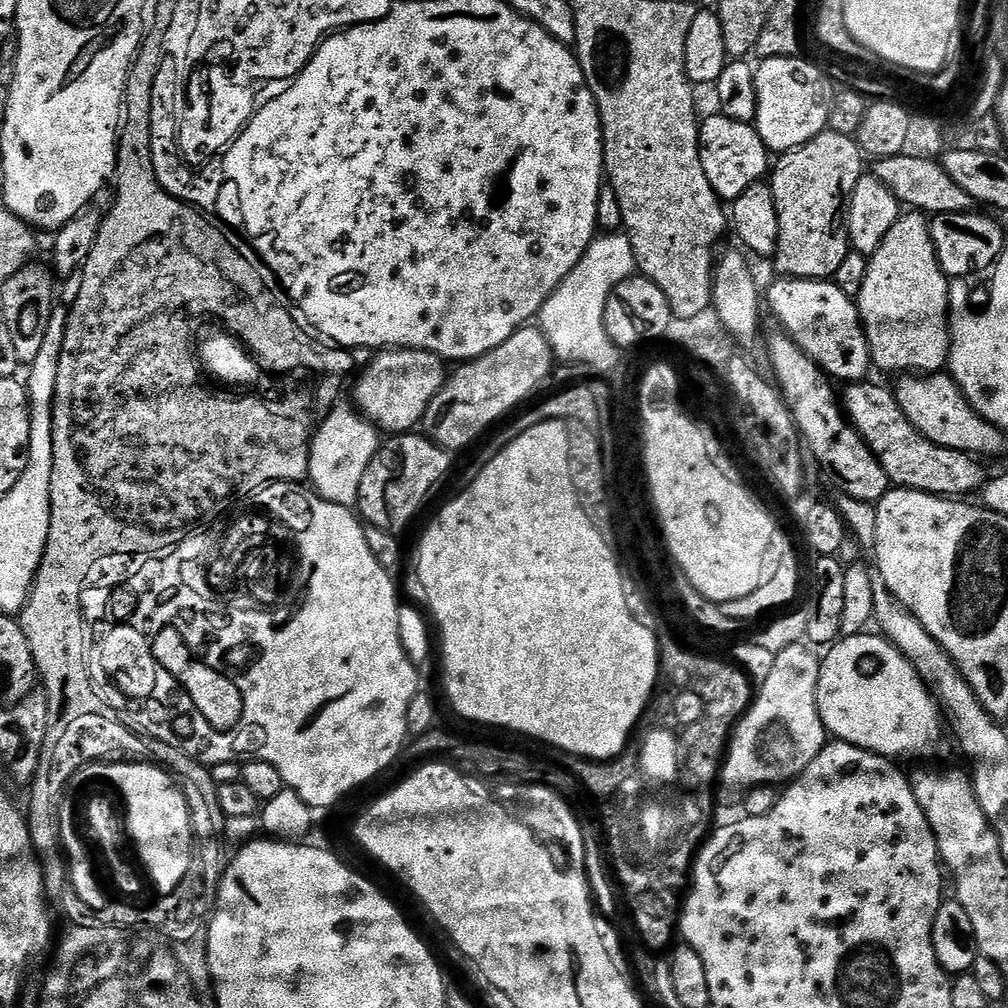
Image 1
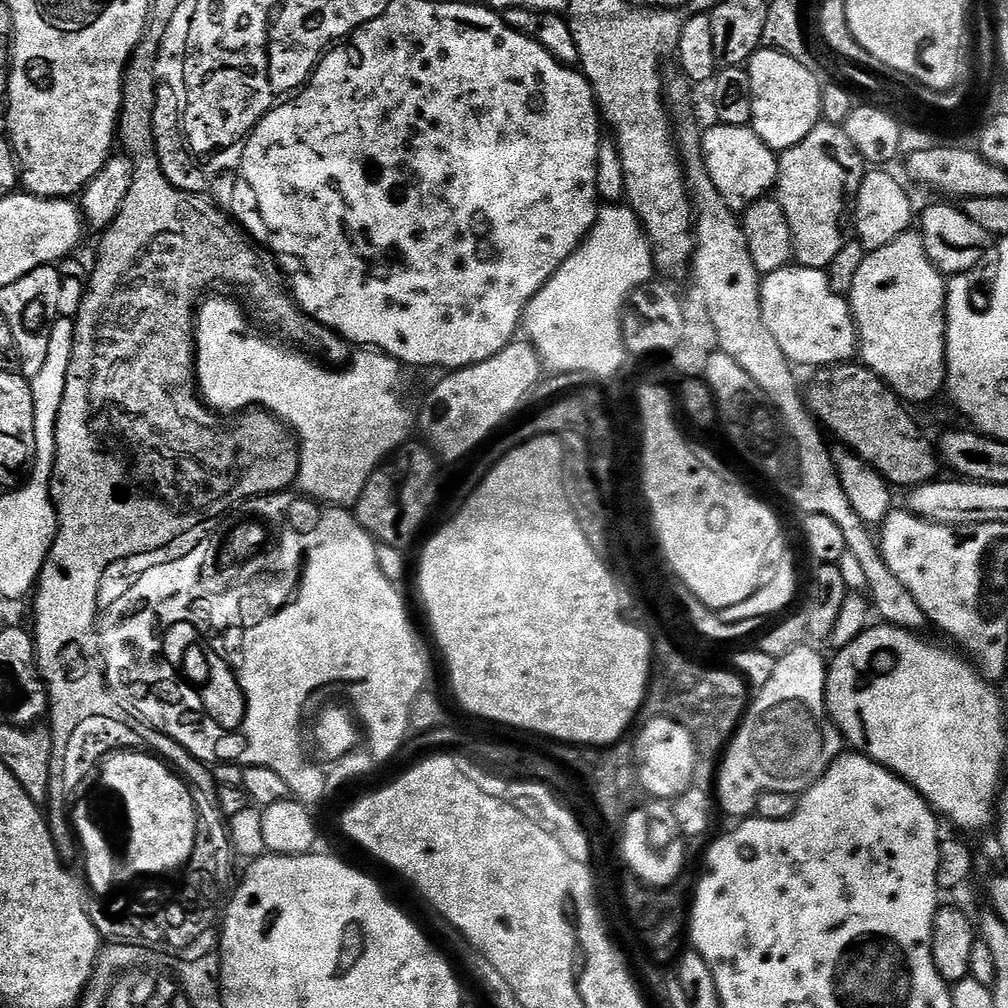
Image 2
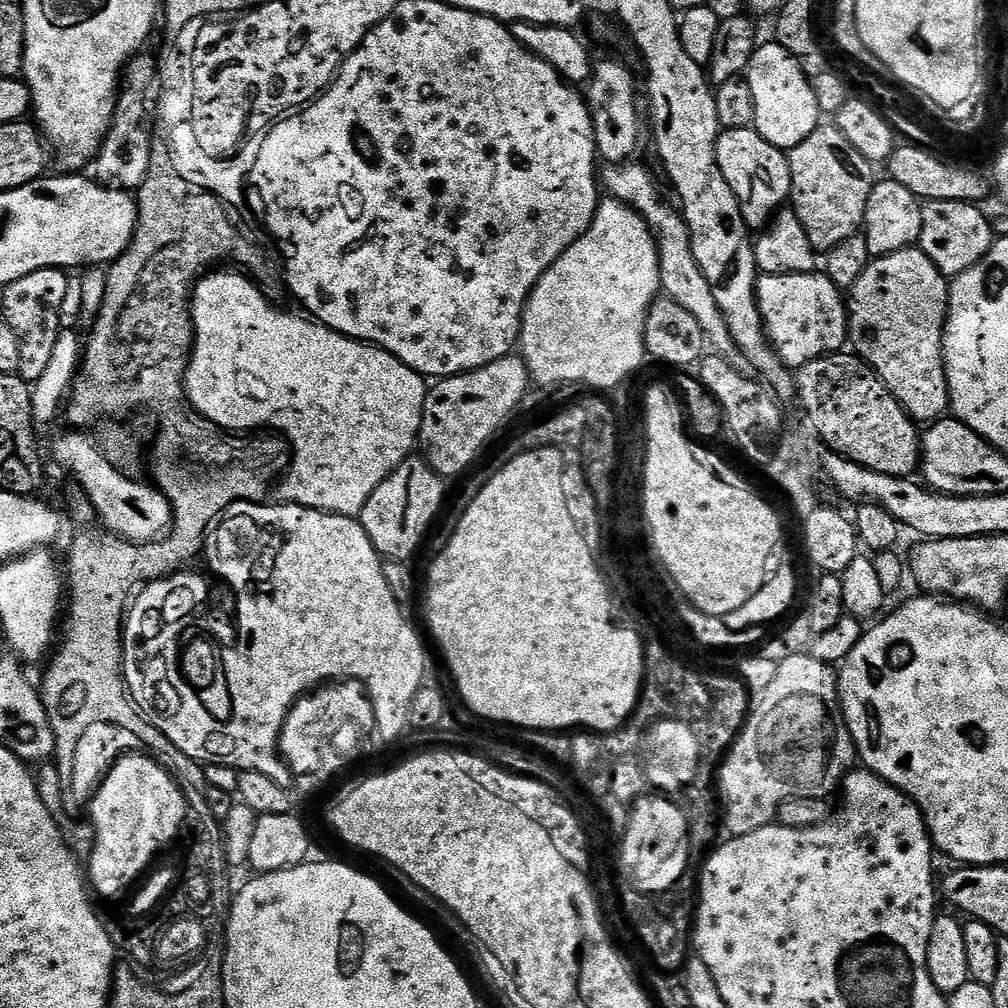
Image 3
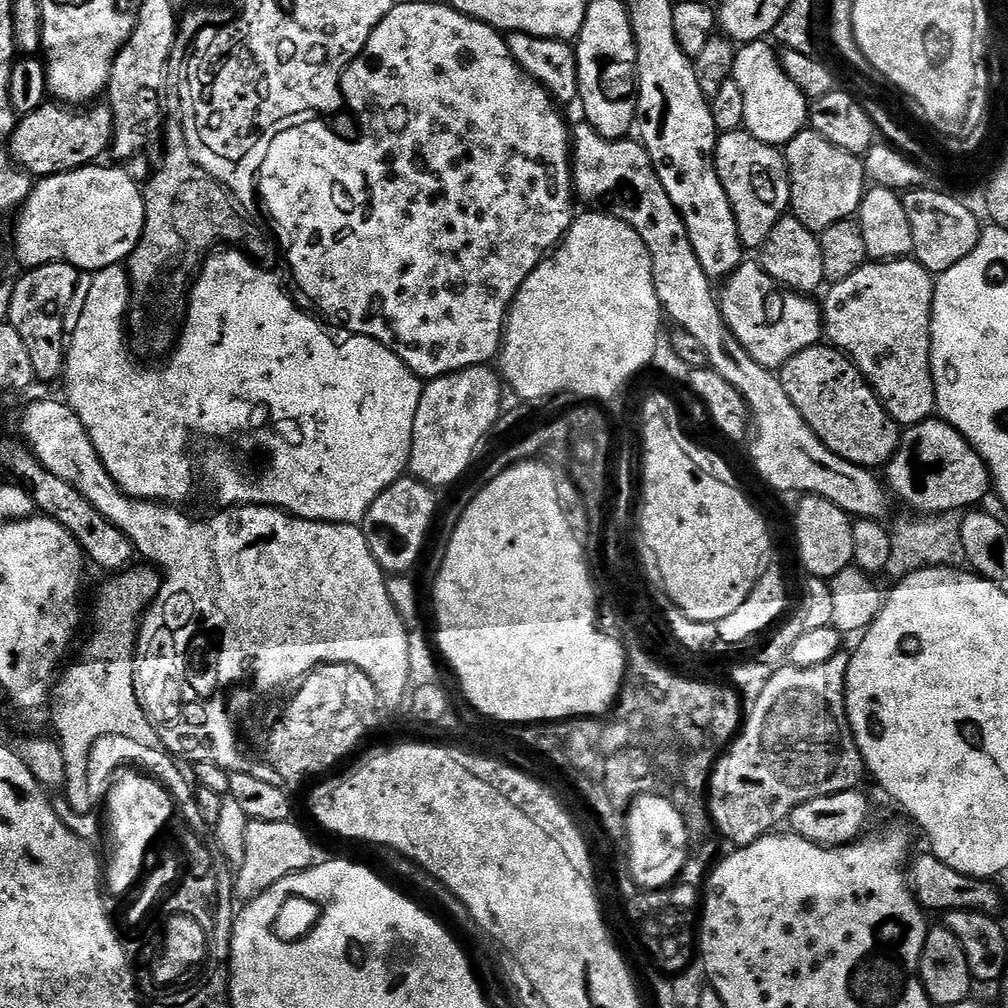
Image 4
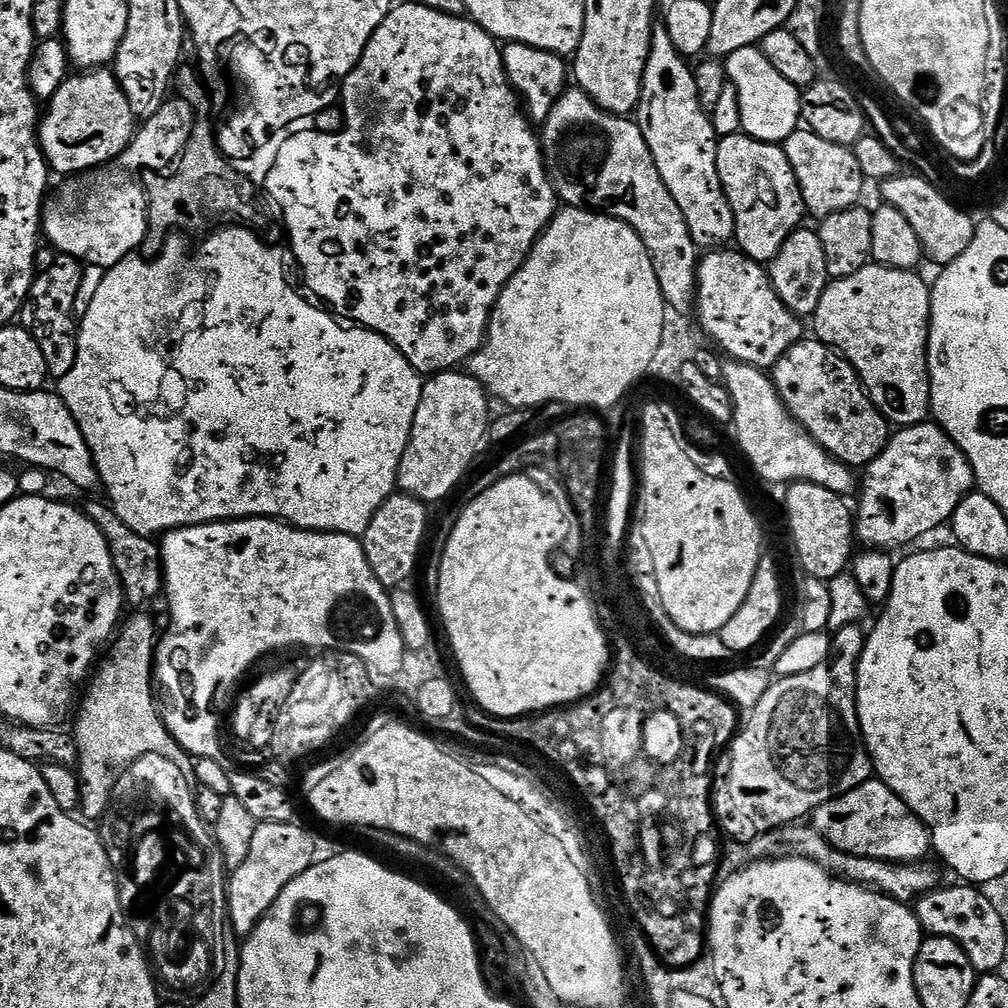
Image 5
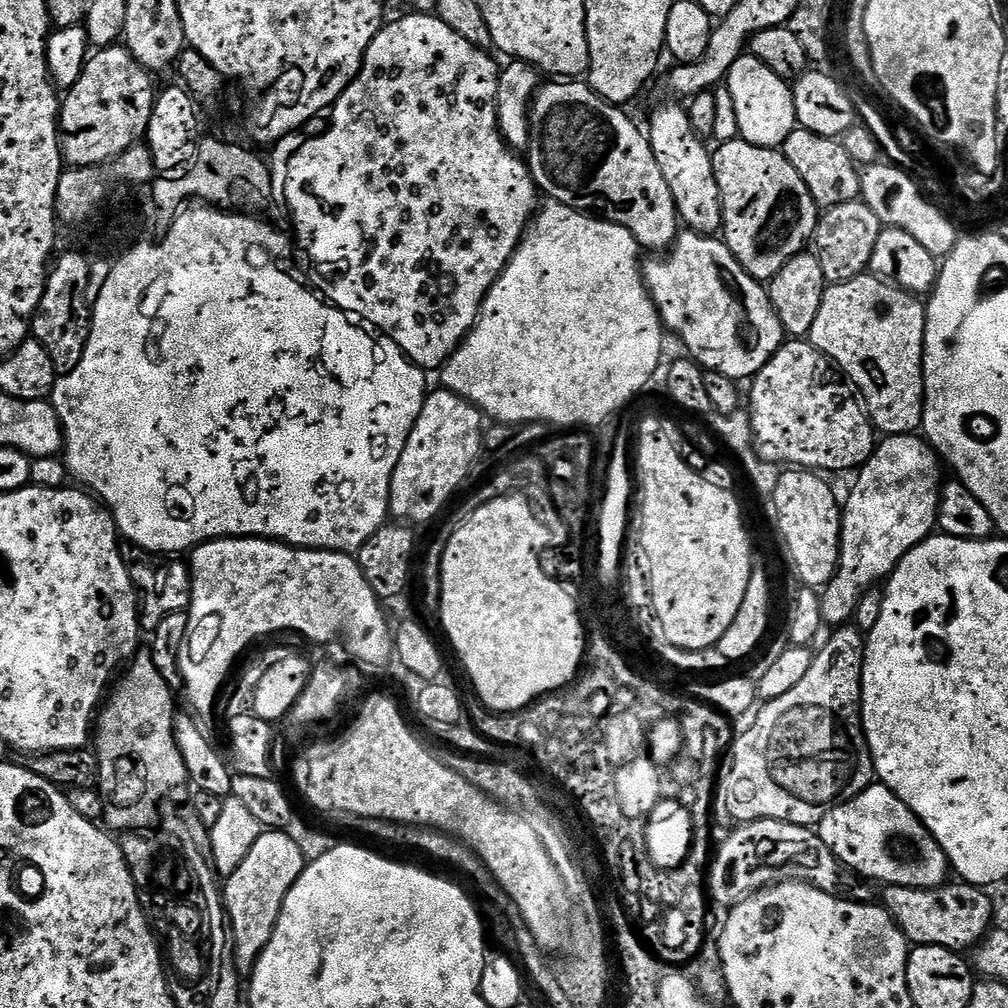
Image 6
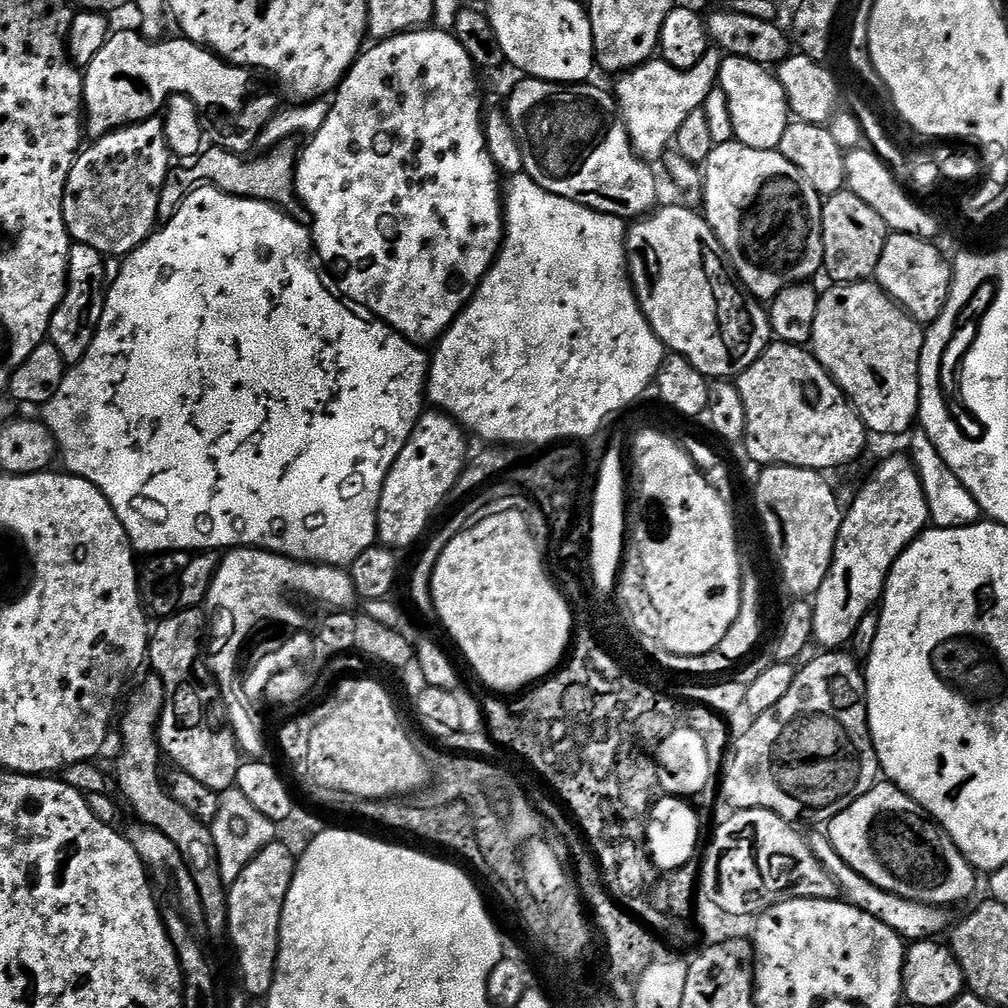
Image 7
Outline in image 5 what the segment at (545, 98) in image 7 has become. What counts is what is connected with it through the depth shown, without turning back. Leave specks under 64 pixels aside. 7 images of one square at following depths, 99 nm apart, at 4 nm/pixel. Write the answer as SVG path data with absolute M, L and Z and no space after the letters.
M568 90L558 98L542 126L542 147L544 167L556 187L557 197L565 205L575 205L576 184L572 179L576 172L589 176L592 185L588 188L587 203L632 227L654 262L665 305L687 313L696 302L698 249L682 210L678 210L678 202L674 202L674 194L666 190L666 182L658 174L650 146L646 146L635 119L604 112L585 92Z

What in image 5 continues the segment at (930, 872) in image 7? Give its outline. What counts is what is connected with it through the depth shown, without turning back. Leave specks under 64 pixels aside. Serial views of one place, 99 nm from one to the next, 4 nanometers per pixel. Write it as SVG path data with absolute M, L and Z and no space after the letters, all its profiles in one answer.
M879 778L818 806L812 811L810 827L840 852L890 864L919 864L927 861L928 852L930 856L933 851L932 833Z

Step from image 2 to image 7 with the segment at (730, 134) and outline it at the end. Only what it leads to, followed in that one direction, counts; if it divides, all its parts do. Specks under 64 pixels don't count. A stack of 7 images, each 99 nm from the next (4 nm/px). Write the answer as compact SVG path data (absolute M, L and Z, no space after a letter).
M735 142L718 144L702 165L702 175L702 215L714 230L737 281L749 296L755 296L761 302L771 302L791 284L811 281L811 276L823 269L822 198L814 186L802 178L798 166L786 162L782 153L778 150L754 150Z

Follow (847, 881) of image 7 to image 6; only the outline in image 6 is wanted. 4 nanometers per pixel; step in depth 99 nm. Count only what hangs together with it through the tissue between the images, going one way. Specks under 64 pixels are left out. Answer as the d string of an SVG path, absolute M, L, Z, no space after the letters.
M945 882L938 888L899 888L893 884L883 889L883 907L904 931L909 945L942 946L961 954L975 949L976 945L994 927L991 899L983 887L963 882Z

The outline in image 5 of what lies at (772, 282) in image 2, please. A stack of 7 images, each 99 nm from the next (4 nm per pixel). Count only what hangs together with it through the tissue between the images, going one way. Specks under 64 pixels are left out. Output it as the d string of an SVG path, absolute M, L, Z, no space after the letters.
M712 250L707 253L708 256L699 261L698 271L696 273L696 302L694 305L694 312L700 315L700 320L698 319L699 327L702 329L704 327L704 332L713 340L716 344L721 344L724 347L723 355L725 357L731 358L733 360L740 360L744 364L749 364L755 368L761 370L771 370L775 368L777 362L782 358L782 354L786 354L786 350L790 350L790 346L794 346L802 339L802 332L800 332L800 324L802 324L801 317L795 316L787 306L782 302L782 298L778 298L778 294L774 290L772 285L772 279L768 277L767 267L758 262L754 262L749 256L745 256L743 252L739 250Z

